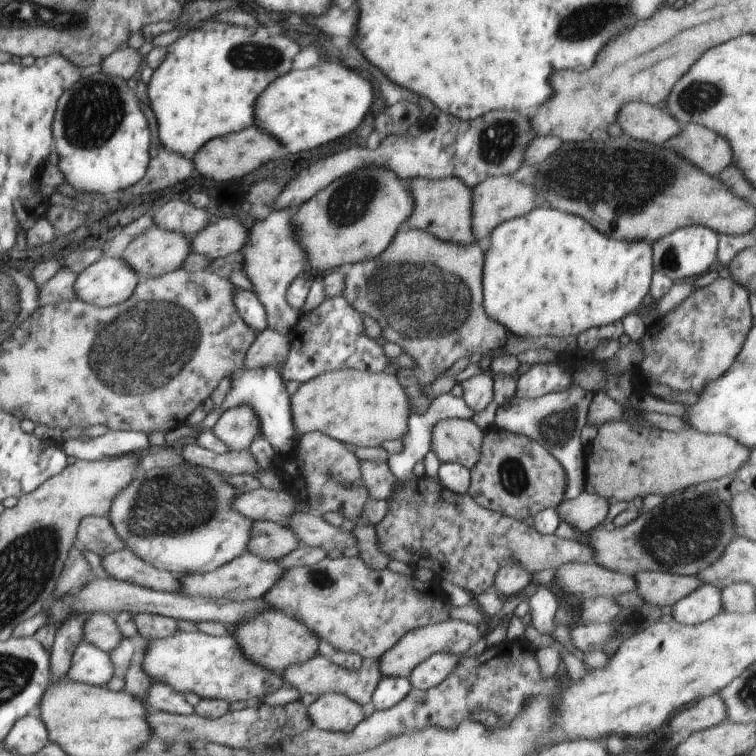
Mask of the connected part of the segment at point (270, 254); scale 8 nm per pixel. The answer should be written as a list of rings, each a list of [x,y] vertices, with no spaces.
[[[273,210],[264,220],[256,223],[250,231],[244,246],[241,248],[243,270],[252,284],[254,294],[266,310],[268,328],[285,335],[298,322],[299,310],[286,302],[286,292],[296,276],[302,275],[308,264],[306,252],[296,240],[296,228],[292,224],[294,210]]]

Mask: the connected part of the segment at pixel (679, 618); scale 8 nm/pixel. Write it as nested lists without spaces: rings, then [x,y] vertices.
[[[700,584],[698,588],[673,604],[670,615],[674,622],[697,625],[714,618],[722,611],[721,590],[710,585]]]

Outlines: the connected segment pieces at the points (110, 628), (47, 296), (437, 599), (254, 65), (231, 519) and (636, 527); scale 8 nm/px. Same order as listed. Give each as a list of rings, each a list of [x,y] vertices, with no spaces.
[[[103,612],[86,616],[84,634],[82,634],[84,642],[110,653],[122,642],[123,637],[120,627],[116,624],[115,617]]]
[[[60,269],[40,287],[40,307],[47,304],[60,304],[76,299],[75,283],[79,275],[69,269]]]
[[[357,556],[336,559],[326,557],[318,564],[284,570],[284,576],[262,596],[262,600],[270,609],[285,612],[306,624],[306,628],[310,628],[318,640],[328,642],[340,652],[354,652],[365,661],[376,661],[411,630],[450,619],[446,608],[447,597],[438,582],[435,585],[422,584],[412,574],[404,576],[388,569],[372,570]]]
[[[221,21],[207,22],[193,31],[184,32],[166,49],[163,62],[154,70],[147,85],[148,104],[156,118],[160,144],[188,160],[213,138],[240,132],[254,125],[256,98],[271,82],[290,72],[292,60],[301,50],[293,39],[281,33],[274,34],[265,25],[244,28]]]
[[[185,463],[168,468],[152,468],[148,472],[136,473],[132,482],[114,496],[107,517],[125,547],[144,562],[175,576],[206,574],[218,570],[246,551],[253,522],[232,510],[232,500],[236,494],[238,490],[224,480],[224,473],[210,468]]]
[[[691,486],[667,495],[658,508],[640,513],[626,526],[616,528],[598,525],[583,539],[592,546],[592,562],[624,576],[660,570],[695,576],[702,568],[714,564],[736,537],[728,501],[702,496],[696,492],[695,486]]]

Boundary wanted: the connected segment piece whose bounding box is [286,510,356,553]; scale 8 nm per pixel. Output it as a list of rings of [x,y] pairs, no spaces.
[[[298,510],[296,514],[292,514],[286,528],[290,528],[296,534],[299,545],[320,548],[327,553],[330,550],[342,551],[344,548],[356,546],[356,538],[352,531],[346,532],[333,526],[323,517],[317,517],[308,510]]]

